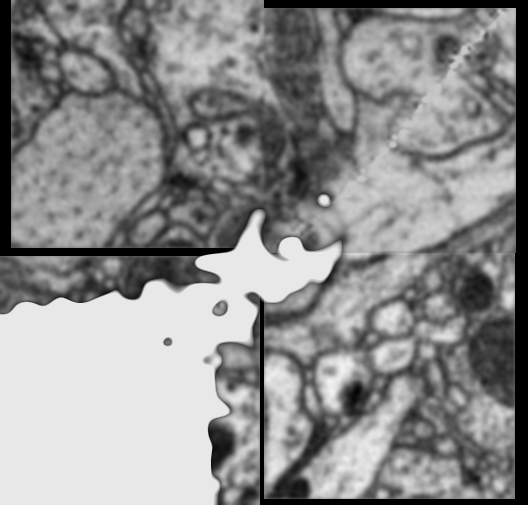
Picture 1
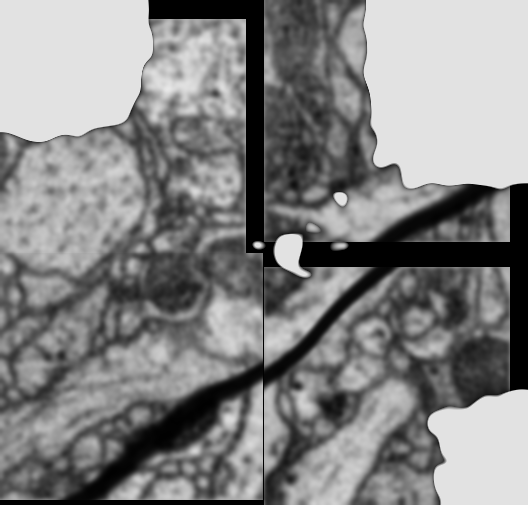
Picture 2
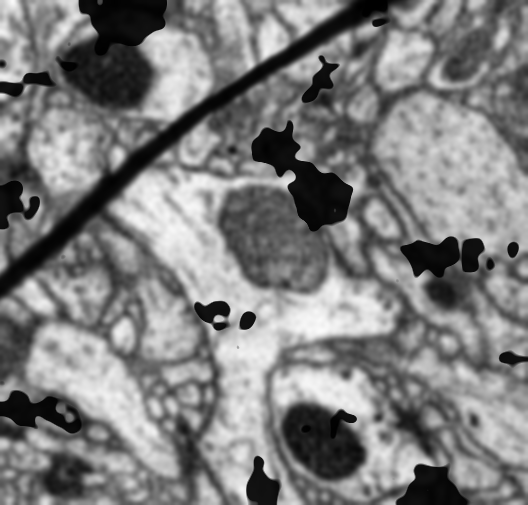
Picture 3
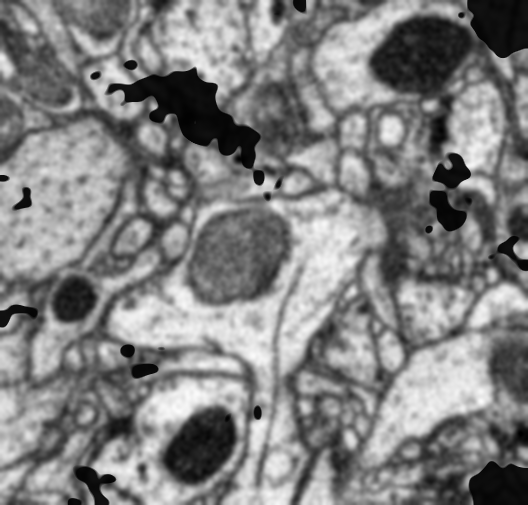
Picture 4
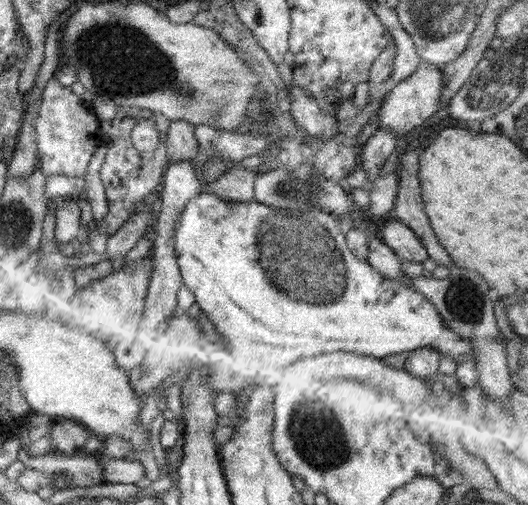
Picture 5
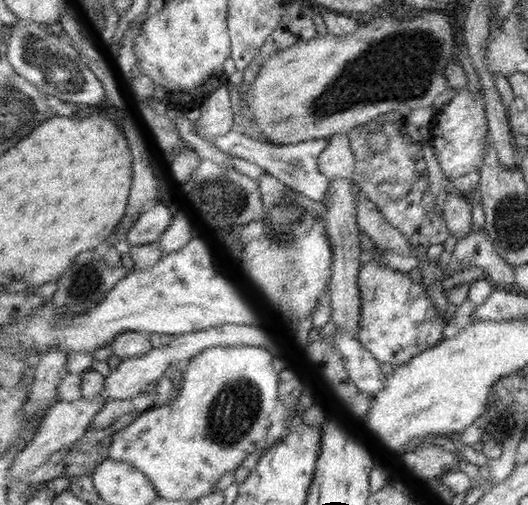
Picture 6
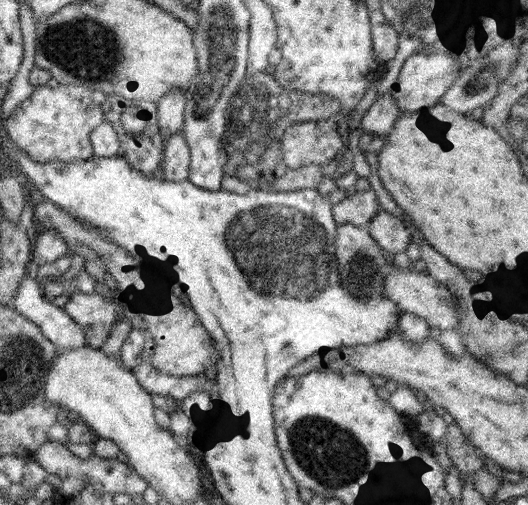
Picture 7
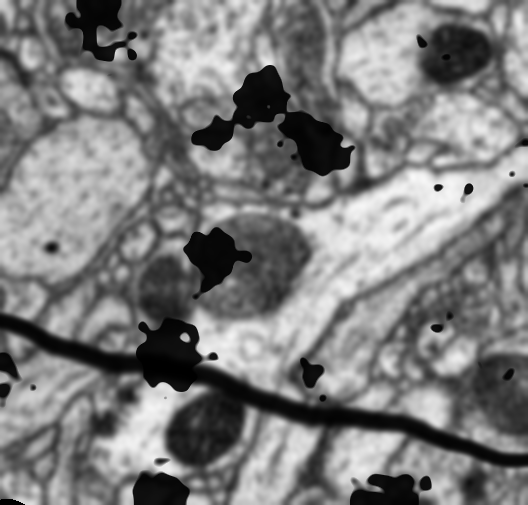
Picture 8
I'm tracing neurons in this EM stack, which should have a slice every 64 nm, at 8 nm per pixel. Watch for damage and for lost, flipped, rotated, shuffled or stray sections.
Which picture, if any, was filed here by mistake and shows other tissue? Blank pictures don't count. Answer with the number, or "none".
none

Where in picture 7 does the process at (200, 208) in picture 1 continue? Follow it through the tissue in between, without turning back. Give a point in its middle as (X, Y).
(357, 208)

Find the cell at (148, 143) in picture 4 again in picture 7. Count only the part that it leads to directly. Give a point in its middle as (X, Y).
(379, 118)

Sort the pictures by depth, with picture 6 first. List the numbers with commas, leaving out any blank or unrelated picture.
6, 5, 4, 3, 7, 8, 2, 1

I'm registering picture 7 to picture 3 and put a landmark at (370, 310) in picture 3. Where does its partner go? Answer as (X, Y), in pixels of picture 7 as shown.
(376, 319)

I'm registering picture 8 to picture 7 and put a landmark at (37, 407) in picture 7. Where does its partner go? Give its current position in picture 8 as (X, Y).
(486, 427)

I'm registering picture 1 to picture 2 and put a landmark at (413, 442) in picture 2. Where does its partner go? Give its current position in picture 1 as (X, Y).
(433, 426)

